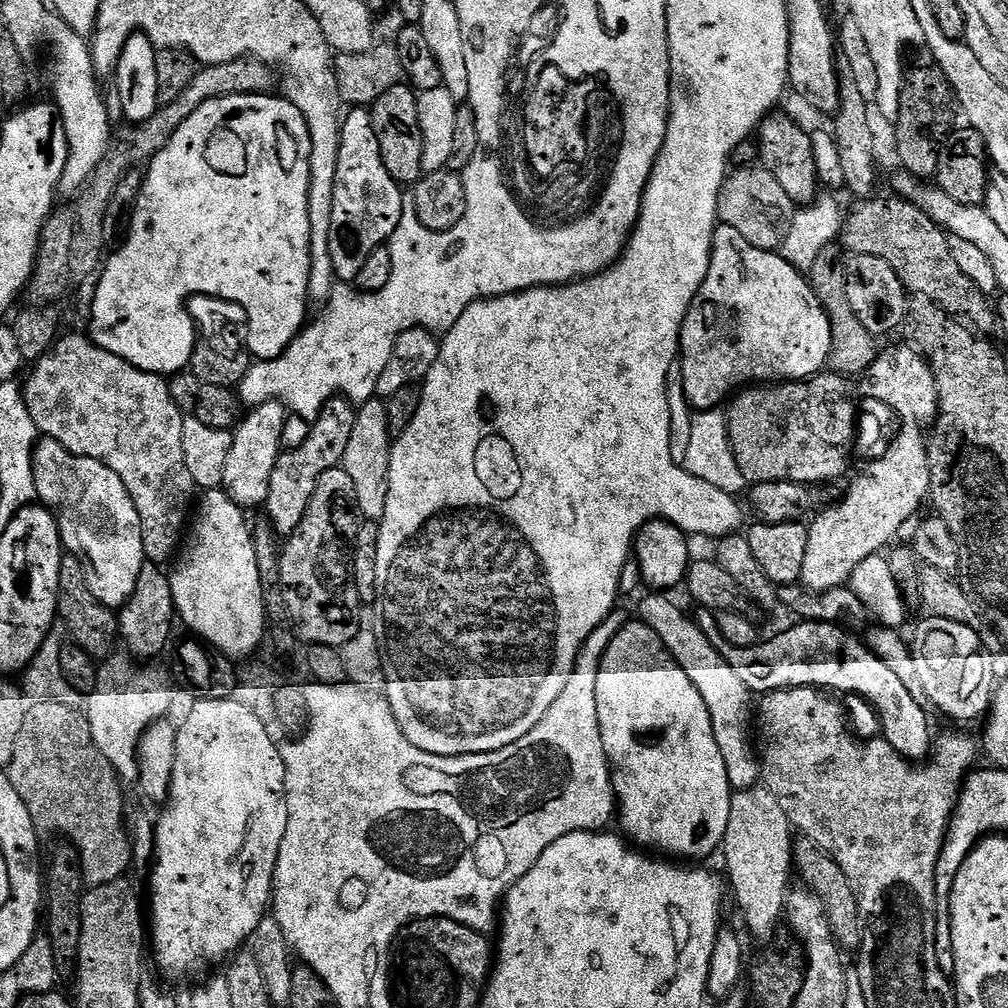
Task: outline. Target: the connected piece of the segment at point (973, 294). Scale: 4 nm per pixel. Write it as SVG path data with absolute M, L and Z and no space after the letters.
M892 194L889 200L876 199L865 199L863 202L857 203L860 205L852 213L850 211L847 213L842 229L842 247L845 253L852 256L882 258L886 262L890 262L890 266L894 266L894 274L898 274L898 278L909 293L930 298L941 308L945 308L949 316L967 322L973 329L984 330L980 328L988 328L991 324L993 327L998 320L997 313L994 311L993 305L992 308L988 305L989 297L986 293L978 290L974 286L974 282L970 282L970 278L966 278L966 274L962 274L962 269L959 268L958 261L954 259L954 254L950 254L949 233L945 232L939 224L935 224L928 214L911 200L905 200L896 194Z

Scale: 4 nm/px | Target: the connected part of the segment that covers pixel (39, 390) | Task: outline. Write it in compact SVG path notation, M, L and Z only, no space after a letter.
M84 334L61 335L54 350L35 361L33 368L36 369L29 374L28 381L23 381L22 387L37 433L58 442L73 456L94 458L110 466L110 470L114 470L114 474L122 478L126 490L130 490L134 506L138 506L138 514L144 527L145 557L152 562L164 562L160 560L168 559L171 561L177 555L178 545L194 504L194 483L186 466L186 455L183 454L182 446L183 422L186 416L172 401L169 381L165 377L157 376L155 372L138 370L130 362L99 348Z

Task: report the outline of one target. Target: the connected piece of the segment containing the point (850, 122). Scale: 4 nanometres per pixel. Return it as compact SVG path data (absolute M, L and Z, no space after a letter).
M837 59L836 71L840 74L840 109L834 114L837 124L834 143L840 155L840 172L844 175L845 186L854 195L860 196L856 198L868 198L876 188L876 136L872 133L872 116L868 113L870 103L858 90L850 62Z

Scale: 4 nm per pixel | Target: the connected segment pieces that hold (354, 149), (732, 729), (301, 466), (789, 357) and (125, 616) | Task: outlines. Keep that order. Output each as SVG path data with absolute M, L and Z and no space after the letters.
M356 106L343 117L340 125L338 178L334 182L334 214L330 218L330 258L334 262L337 281L355 282L366 258L392 239L406 207L401 185L390 178L390 170L382 162L378 150L378 134L374 134L371 111Z
M648 600L641 606L640 612L644 615L641 616L643 623L656 631L658 638L664 644L664 649L671 654L674 663L682 670L686 670L686 678L690 678L698 694L702 694L702 702L706 702L706 710L710 710L710 726L714 726L714 742L718 742L718 750L722 750L722 762L726 762L726 774L733 789L747 790L757 787L762 780L760 762L753 741L752 744L748 741L748 727L751 724L753 727L754 724L754 696L749 692L746 682L738 678L738 673L730 666L730 662L722 658L722 654L713 646L710 638L706 638L706 634L696 624L695 619L691 615L684 616L683 610L674 601Z
M341 395L334 396L322 406L306 442L297 448L281 451L274 474L270 474L270 494L266 505L266 518L272 523L277 537L287 538L298 530L306 516L306 506L310 506L310 498L314 498L318 478L322 478L326 470L343 465L346 445L350 442L350 434L354 434L356 414L357 409L351 400Z
M720 224L712 239L708 273L680 331L678 363L682 366L686 398L693 409L715 409L724 399L727 401L733 393L745 386L808 380L811 376L821 375L829 367L831 359L830 318L814 294L809 277L790 266L790 262L786 262L779 251L762 250L746 242L738 230Z
M152 562L145 563L138 586L134 586L134 594L118 612L119 639L133 657L144 662L152 662L155 656L167 650L168 639L172 636L172 619L175 621L178 616L169 573L160 568L163 567Z

